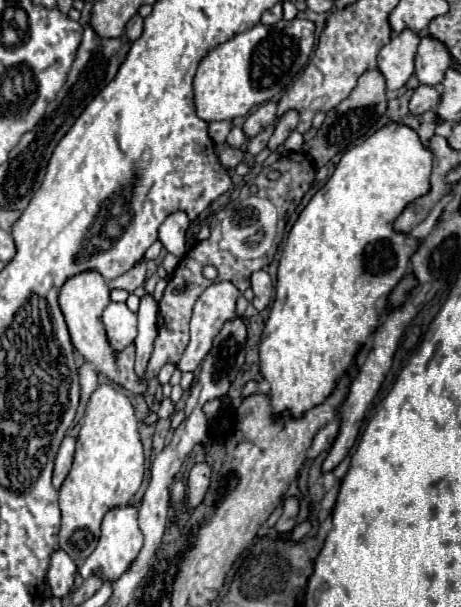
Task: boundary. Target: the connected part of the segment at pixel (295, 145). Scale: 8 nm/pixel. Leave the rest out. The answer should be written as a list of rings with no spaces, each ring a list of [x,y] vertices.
[[[293,130],[283,145],[284,151],[285,153],[300,152],[303,143],[303,135],[297,130]]]

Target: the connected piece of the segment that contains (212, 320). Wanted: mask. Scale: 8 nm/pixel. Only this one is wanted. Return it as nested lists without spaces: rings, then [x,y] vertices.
[[[216,282],[216,284],[208,286],[204,290],[204,294],[198,298],[198,302],[194,306],[194,312],[192,312],[192,322],[190,322],[190,344],[184,350],[182,360],[178,364],[178,368],[182,372],[196,372],[198,370],[204,356],[212,348],[214,336],[220,332],[224,322],[228,322],[228,320],[232,320],[236,316],[236,300],[238,300],[238,296],[240,296],[240,290],[232,282]]]

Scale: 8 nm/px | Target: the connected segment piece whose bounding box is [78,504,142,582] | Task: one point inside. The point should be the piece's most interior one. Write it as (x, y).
(121, 539)

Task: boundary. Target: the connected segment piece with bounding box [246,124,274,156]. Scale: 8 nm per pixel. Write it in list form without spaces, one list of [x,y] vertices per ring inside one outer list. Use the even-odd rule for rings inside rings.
[[[272,124],[270,128],[266,128],[262,134],[258,134],[258,136],[254,136],[254,138],[250,138],[250,140],[248,140],[248,144],[246,144],[246,152],[250,152],[252,156],[260,154],[260,152],[264,150],[264,146],[268,144],[268,138],[272,136],[272,130],[274,130],[274,124]]]

